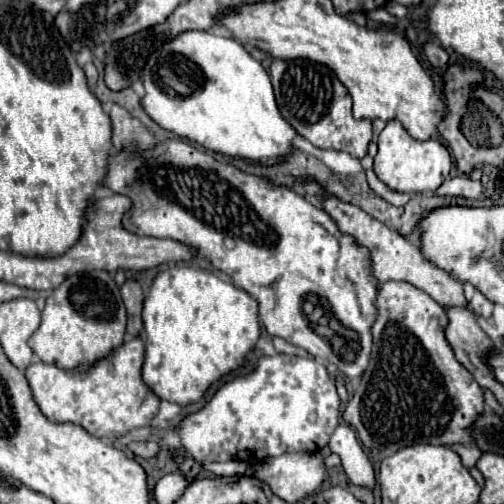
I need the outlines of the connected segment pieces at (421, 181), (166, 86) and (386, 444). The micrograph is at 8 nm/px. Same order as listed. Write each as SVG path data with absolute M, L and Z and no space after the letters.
M389 121L383 129L383 133L377 139L379 151L375 155L373 171L375 175L393 191L399 193L423 193L423 191L435 191L447 177L453 167L449 151L437 141L417 141L413 139L399 121Z
M185 31L151 55L143 69L143 85L147 91L143 97L147 115L163 129L199 143L209 151L233 159L247 159L261 167L283 163L295 151L293 139L297 137L297 131L281 117L267 71L235 39L217 37L209 31Z
M399 281L383 283L375 305L379 315L373 325L371 361L343 411L343 419L357 431L365 447L385 451L387 455L415 443L471 443L469 427L483 413L483 389L477 385L473 375L455 359L453 349L445 341L445 309L437 301L433 301L425 291Z

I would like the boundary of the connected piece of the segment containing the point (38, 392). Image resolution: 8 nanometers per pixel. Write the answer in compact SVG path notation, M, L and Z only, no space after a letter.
M133 337L113 349L107 357L93 363L87 371L67 371L39 361L25 369L25 377L31 385L35 403L47 419L81 425L87 433L99 439L121 437L131 429L149 425L161 403L161 399L141 379L143 357L145 345L141 337Z

